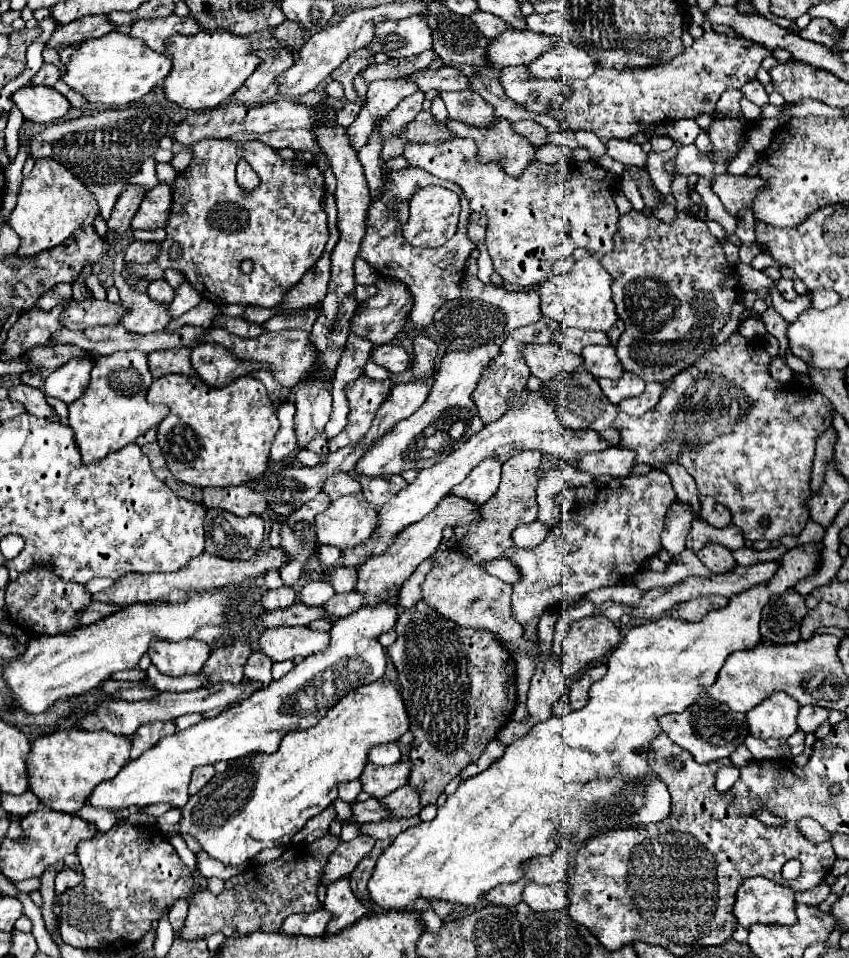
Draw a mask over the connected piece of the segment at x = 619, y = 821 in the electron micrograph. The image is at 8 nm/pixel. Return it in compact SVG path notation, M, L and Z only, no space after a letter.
M804 543L804 545L796 545L792 549L788 549L780 559L778 559L778 569L774 573L774 577L766 583L760 583L748 591L742 591L734 597L728 599L728 605L722 607L722 609L712 609L702 621L698 623L690 623L690 621L684 621L684 619L678 619L678 617L660 617L656 621L648 621L644 625L638 625L638 627L630 627L624 635L624 641L616 647L616 651L608 657L608 673L598 681L594 683L594 687L590 687L590 699L588 699L588 705L582 709L582 711L572 711L568 717L556 717L552 715L546 723L536 723L524 737L516 739L512 745L506 747L504 755L500 759L496 759L486 771L478 773L476 777L472 777L470 781L464 781L456 791L454 795L450 795L444 803L444 807L438 809L438 815L434 817L434 821L428 821L428 823L420 823L416 827L410 827L406 829L404 833L400 833L394 843L378 857L376 861L376 867L374 867L374 873L368 881L368 901L378 905L382 911L410 911L412 905L418 901L418 899L424 899L428 903L432 901L450 901L450 903L458 903L458 905L464 905L464 907L474 907L480 903L482 895L486 891L490 891L492 887L500 885L500 883L512 883L512 881L518 881L522 877L522 865L528 863L530 859L534 857L540 857L540 855L552 855L556 851L556 847L560 845L560 839L562 839L562 833L560 833L560 825L568 823L568 819L574 819L574 843L580 843L584 841L588 835L598 835L598 833L604 833L604 831L610 831L618 825L636 825L636 823L658 823L662 819L666 819L666 815L670 815L670 793L666 789L666 785L650 771L650 767L646 767L646 751L648 751L648 745L654 737L658 737L662 733L662 727L658 723L658 717L666 715L666 713L682 713L686 711L698 697L700 697L700 687L702 685L712 685L718 677L718 671L722 669L724 661L728 655L732 655L734 651L742 651L742 649L752 649L756 647L756 643L760 643L762 635L760 635L760 617L762 617L762 607L770 603L770 599L774 597L782 597L788 589L792 589L798 581L814 575L818 569L820 569L820 563L822 563L822 549L824 545L822 543Z

